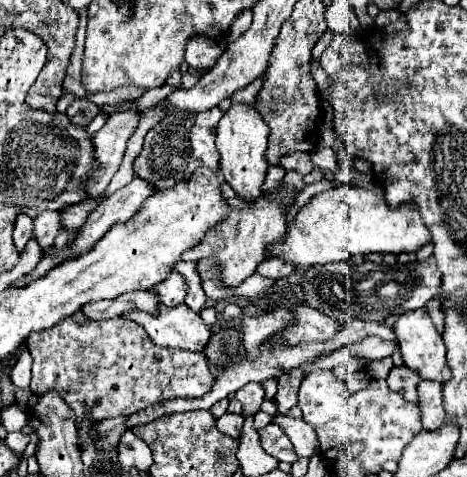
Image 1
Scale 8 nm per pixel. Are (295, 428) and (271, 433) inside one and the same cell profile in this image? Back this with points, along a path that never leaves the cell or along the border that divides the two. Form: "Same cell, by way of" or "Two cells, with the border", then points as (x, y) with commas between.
Two cells, with the border (272, 423), (278, 424), (288, 435), (288, 438), (292, 441), (295, 453), (299, 457)

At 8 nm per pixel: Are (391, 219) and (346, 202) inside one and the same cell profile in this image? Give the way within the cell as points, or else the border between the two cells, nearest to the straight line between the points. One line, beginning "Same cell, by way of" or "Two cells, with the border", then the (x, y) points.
Same cell, by way of (347, 200)

